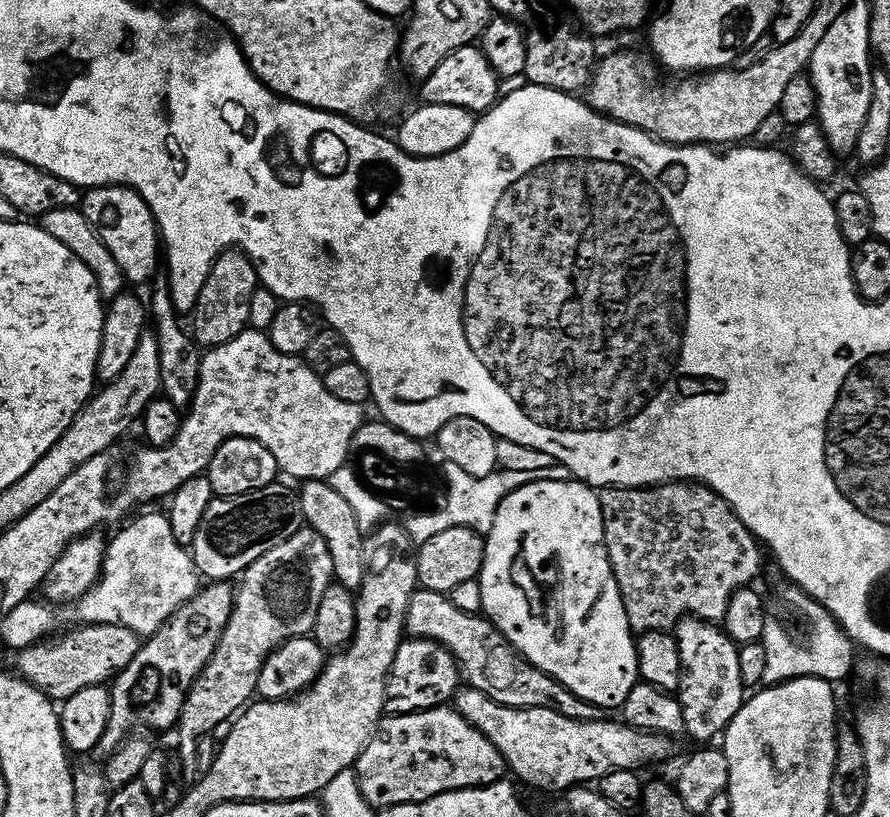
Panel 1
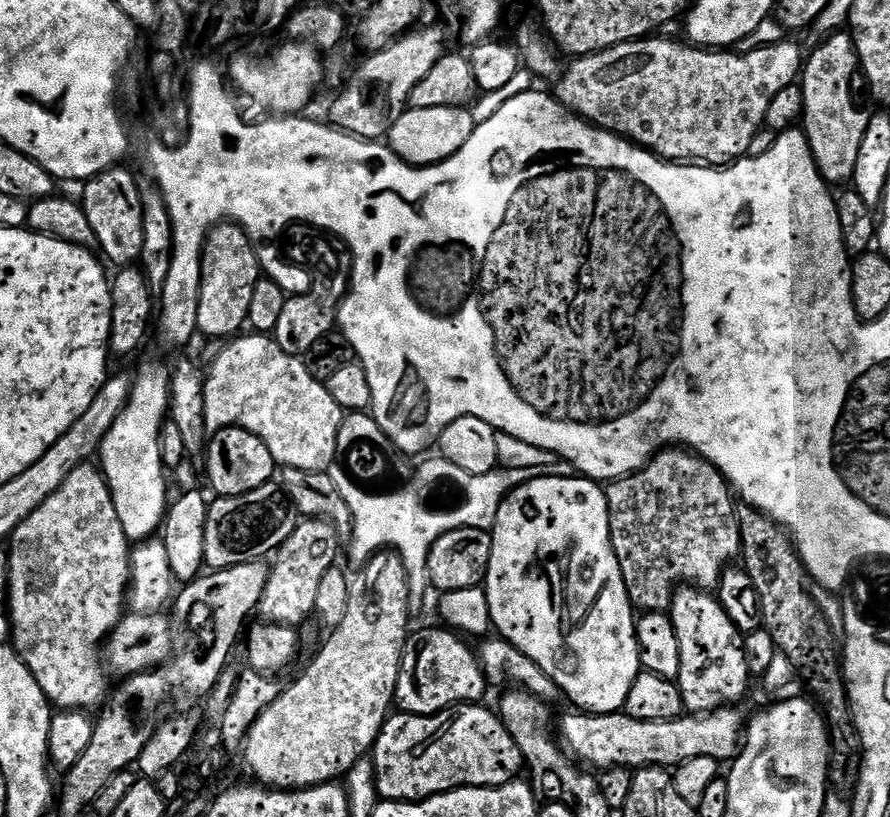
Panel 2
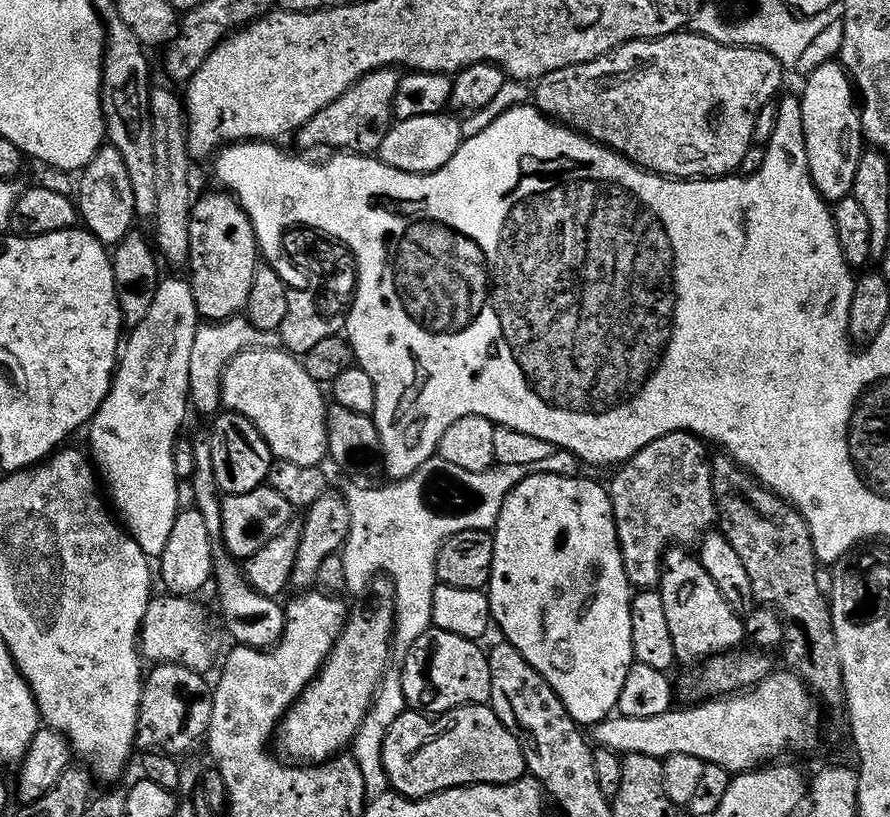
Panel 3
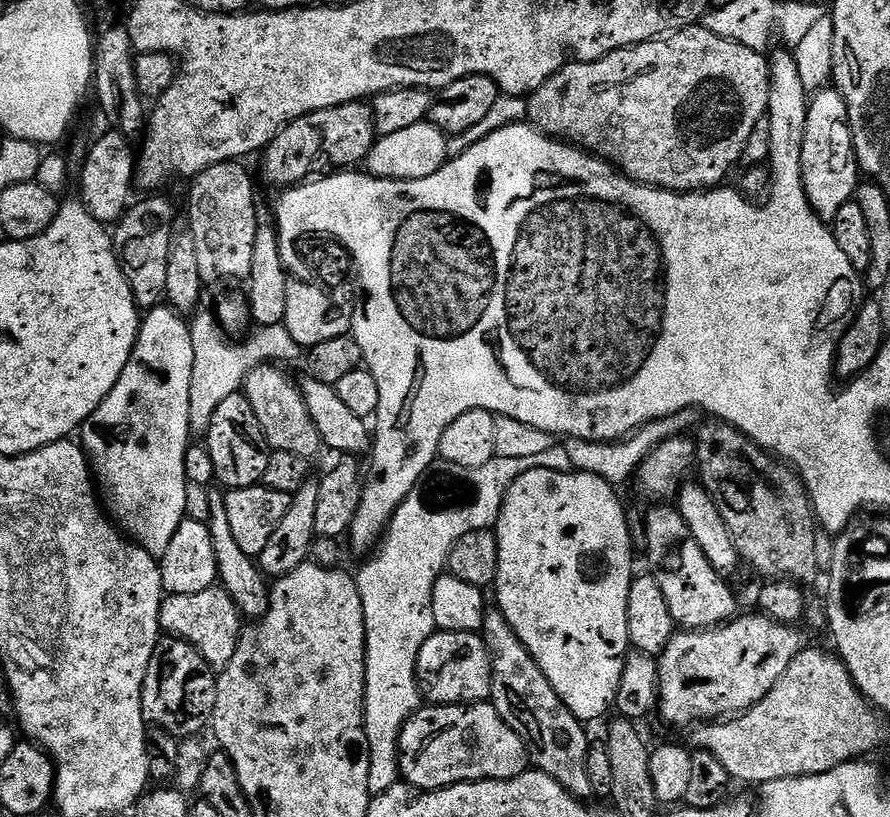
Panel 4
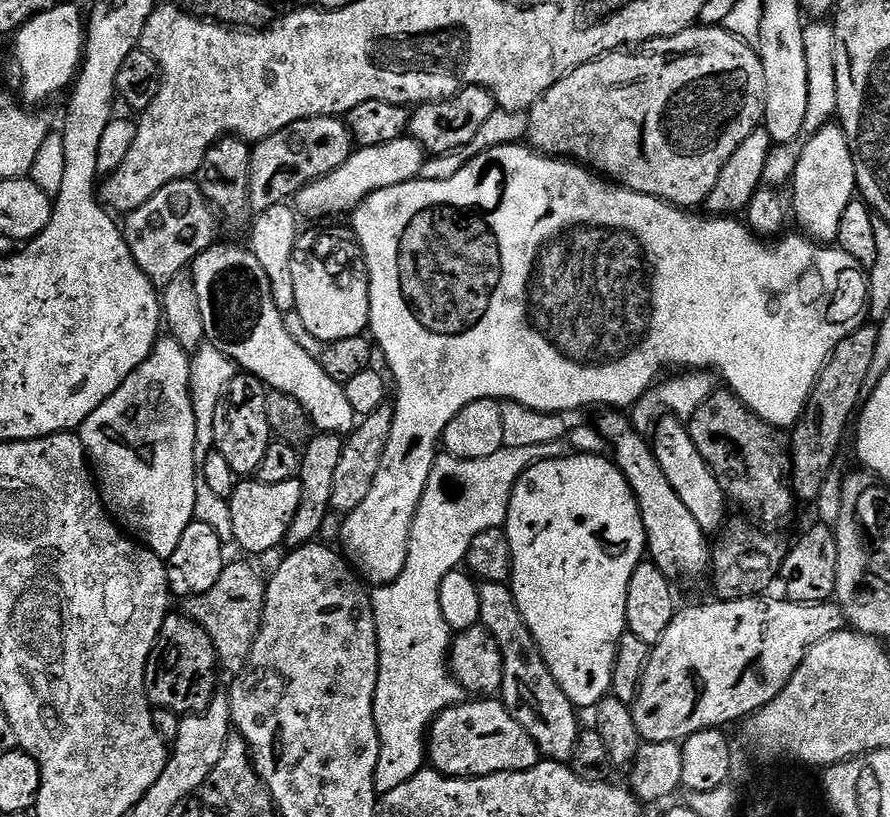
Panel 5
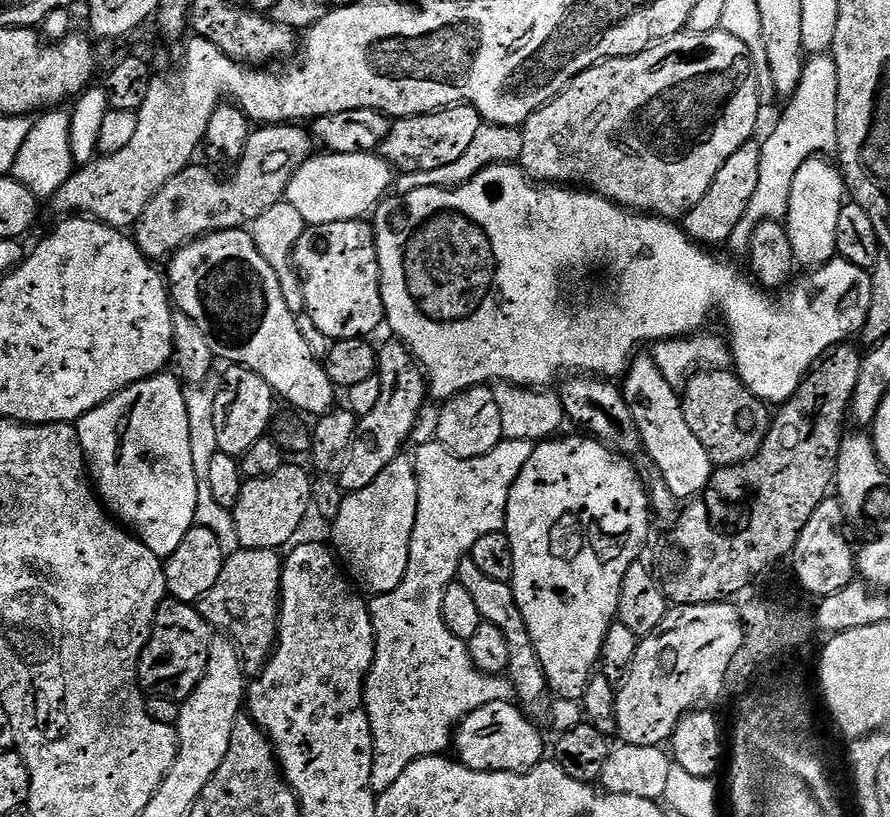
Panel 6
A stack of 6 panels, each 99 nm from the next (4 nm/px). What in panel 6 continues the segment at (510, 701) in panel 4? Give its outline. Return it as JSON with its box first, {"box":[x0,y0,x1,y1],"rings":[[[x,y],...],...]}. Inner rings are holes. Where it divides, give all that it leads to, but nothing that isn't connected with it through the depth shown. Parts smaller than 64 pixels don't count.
{"box":[458,558,549,704],"rings":[[[470,558],[460,563],[458,582],[470,590],[470,598],[478,605],[478,614],[481,621],[493,624],[502,632],[506,638],[507,649],[509,650],[509,664],[506,671],[507,679],[511,680],[517,697],[525,700],[523,703],[536,704],[543,698],[544,692],[549,691],[548,679],[544,677],[542,662],[538,662],[538,654],[534,650],[534,642],[530,638],[530,630],[526,626],[526,618],[522,618],[522,610],[518,610],[518,602],[512,593],[511,583],[503,584],[497,580],[486,578],[478,566]]]}

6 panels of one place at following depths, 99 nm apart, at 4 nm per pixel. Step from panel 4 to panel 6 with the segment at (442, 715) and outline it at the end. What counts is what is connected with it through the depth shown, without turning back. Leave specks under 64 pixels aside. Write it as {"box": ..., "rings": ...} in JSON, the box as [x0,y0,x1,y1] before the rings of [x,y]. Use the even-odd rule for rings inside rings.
{"box":[454,700,545,772],"rings":[[[507,700],[490,702],[460,721],[454,733],[454,752],[460,763],[479,772],[528,772],[534,766],[545,763],[543,734],[536,729],[535,722],[523,712],[525,709],[515,708],[514,705],[515,703]]]}

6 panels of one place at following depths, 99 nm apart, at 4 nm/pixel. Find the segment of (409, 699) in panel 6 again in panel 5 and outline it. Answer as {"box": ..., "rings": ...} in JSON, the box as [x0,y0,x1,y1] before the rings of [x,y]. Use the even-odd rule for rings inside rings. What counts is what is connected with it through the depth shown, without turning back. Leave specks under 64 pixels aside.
{"box":[371,440,569,793],"rings":[[[559,440],[546,446],[502,447],[498,454],[490,454],[490,458],[463,460],[447,454],[437,455],[428,475],[426,490],[412,519],[406,566],[402,566],[402,574],[394,578],[394,582],[381,584],[371,593],[380,655],[378,686],[374,694],[374,718],[380,739],[380,761],[374,774],[377,793],[398,790],[402,782],[410,782],[414,774],[422,771],[426,764],[426,733],[431,729],[432,721],[447,708],[465,703],[466,700],[463,685],[450,674],[449,669],[449,649],[454,633],[448,627],[446,618],[442,618],[442,606],[438,606],[438,590],[442,590],[442,578],[464,564],[470,542],[474,542],[474,538],[478,538],[482,530],[504,528],[507,525],[512,491],[520,475],[531,464],[538,460],[557,460],[569,455],[569,452],[569,445],[564,440]]]}

